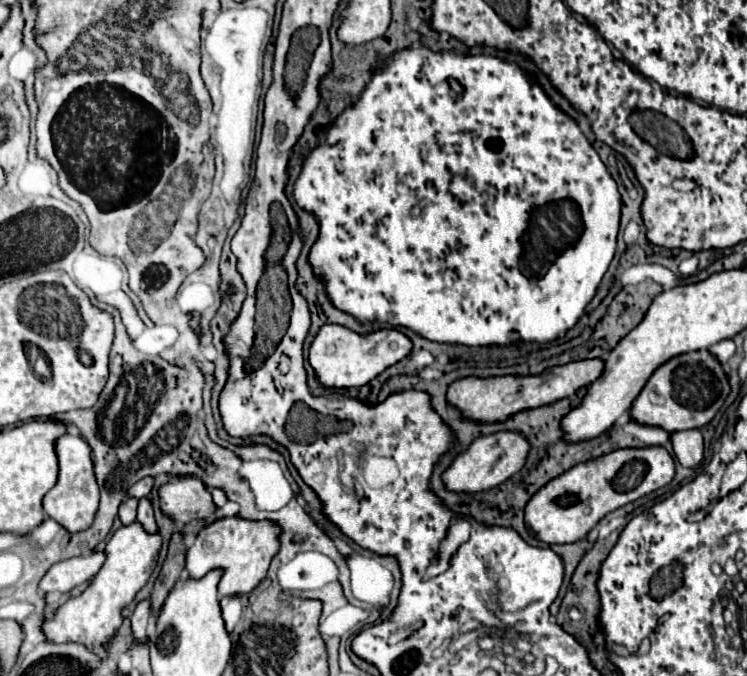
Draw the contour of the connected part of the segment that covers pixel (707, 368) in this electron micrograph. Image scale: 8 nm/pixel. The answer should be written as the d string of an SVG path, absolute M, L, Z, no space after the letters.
M709 350L687 352L675 356L661 364L637 396L631 416L641 424L651 424L665 428L669 432L689 430L689 428L703 428L707 426L719 408L725 404L731 392L729 378L721 366L721 362Z

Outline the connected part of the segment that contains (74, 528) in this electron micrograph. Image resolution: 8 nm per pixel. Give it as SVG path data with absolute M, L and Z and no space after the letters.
M63 434L57 444L57 458L59 458L59 480L57 484L45 494L43 498L43 508L49 518L59 522L67 532L77 534L87 528L91 528L95 514L97 514L97 504L99 504L99 486L97 478L93 472L93 458L91 458L91 448L81 440L81 436L71 436Z

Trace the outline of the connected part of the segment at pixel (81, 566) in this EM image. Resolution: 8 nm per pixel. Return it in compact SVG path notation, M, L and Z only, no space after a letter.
M93 552L89 556L69 558L63 562L57 562L47 570L43 576L39 588L43 592L69 592L75 586L93 580L93 576L99 572L101 564L105 562L105 552Z

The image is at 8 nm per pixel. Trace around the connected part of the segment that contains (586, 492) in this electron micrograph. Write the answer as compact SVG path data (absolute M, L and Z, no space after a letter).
M645 446L645 448L619 448L609 454L603 454L599 458L591 458L587 462L575 464L569 472L563 472L557 476L557 480L551 480L541 488L541 492L535 492L529 504L525 506L525 524L529 530L539 536L539 540L547 544L569 544L577 542L587 536L587 532L609 512L653 492L669 484L675 476L675 462L671 454L663 446Z

